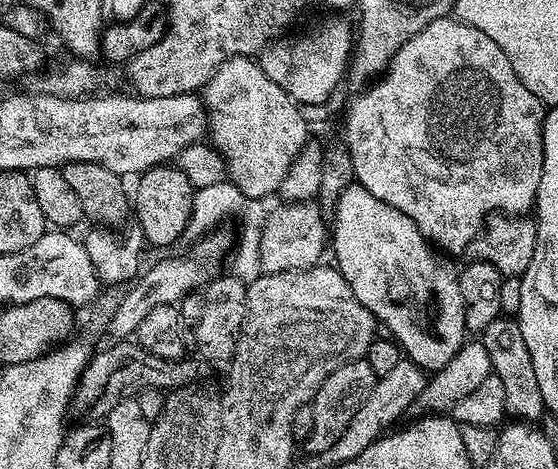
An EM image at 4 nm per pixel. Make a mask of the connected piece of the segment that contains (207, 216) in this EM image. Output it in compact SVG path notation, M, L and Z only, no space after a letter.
M227 179L223 182L216 182L215 185L198 188L194 192L192 213L188 221L186 236L195 241L224 224L221 222L231 217L237 217L241 225L241 233L239 241L234 242L230 252L229 266L231 265L231 267L229 269L237 279L243 280L247 285L251 284L263 273L259 261L259 240L262 237L267 214L265 206L266 204L262 200L248 199L234 183L230 183Z

